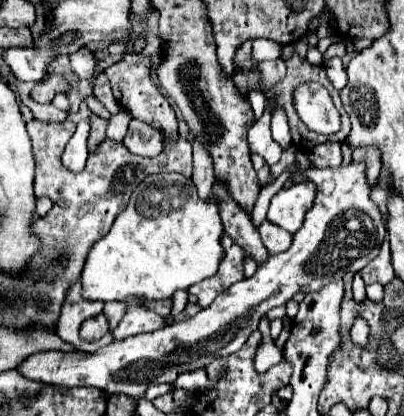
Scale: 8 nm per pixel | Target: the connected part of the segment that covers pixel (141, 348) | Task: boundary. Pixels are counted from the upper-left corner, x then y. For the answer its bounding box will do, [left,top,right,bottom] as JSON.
[17,163,387,397]

